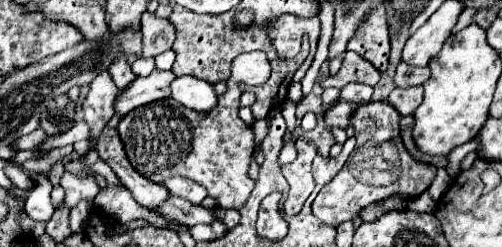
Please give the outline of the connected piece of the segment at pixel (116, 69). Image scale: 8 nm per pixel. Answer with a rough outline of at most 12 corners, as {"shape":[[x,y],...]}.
{"shape":[[124,58],[108,68],[118,92],[126,90],[136,78]]}

